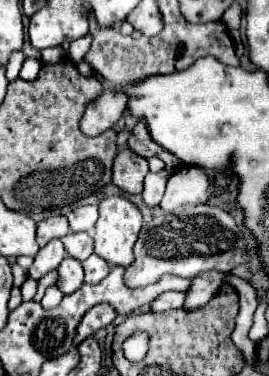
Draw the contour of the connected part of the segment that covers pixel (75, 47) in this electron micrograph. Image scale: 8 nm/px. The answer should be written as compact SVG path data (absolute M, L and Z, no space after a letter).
M86 34L86 36L84 36L84 38L80 38L80 40L74 40L74 42L70 44L68 58L70 58L74 64L82 62L82 60L84 60L84 56L86 56L86 52L88 52L88 48L90 48L90 42L92 42L90 34Z

